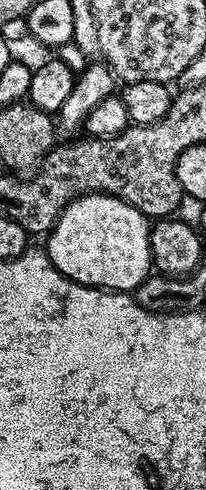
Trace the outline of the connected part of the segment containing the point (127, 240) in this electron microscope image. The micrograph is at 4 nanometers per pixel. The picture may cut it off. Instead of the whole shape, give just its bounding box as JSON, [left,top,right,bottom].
[44,193,152,293]

